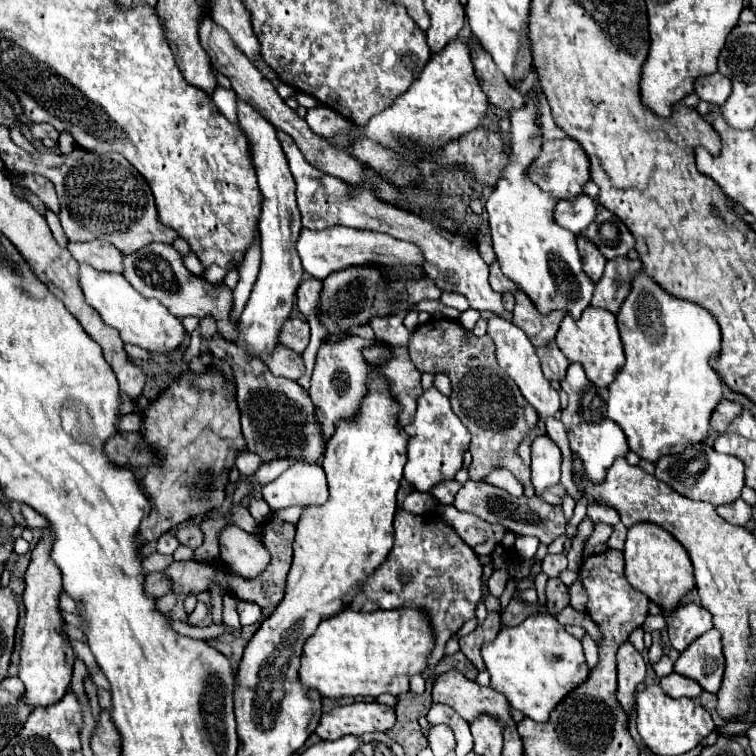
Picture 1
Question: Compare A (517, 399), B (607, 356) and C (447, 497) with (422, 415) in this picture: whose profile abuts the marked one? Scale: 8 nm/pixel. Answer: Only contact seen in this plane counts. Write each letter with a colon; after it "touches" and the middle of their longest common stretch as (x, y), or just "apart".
A: touches (461, 422)
B: apart
C: touches (441, 481)

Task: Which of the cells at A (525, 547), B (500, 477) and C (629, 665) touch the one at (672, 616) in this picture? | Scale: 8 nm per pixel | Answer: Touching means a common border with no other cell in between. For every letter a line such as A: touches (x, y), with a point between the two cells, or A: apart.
A: apart
B: apart
C: apart

